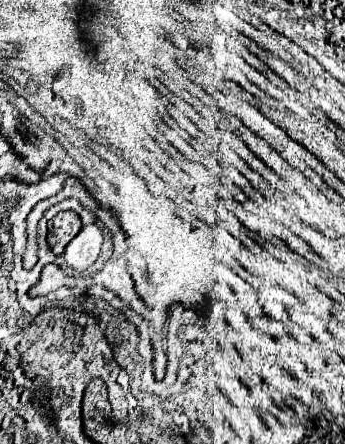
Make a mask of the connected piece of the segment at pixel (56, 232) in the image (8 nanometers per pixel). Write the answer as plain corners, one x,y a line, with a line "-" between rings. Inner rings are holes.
65,211
65,213
57,213
51,221
49,221
49,235
47,235
47,243
51,247
51,251
55,255
61,255
65,251
65,247
69,245
69,241
77,235
77,231
81,229
81,219
75,211

